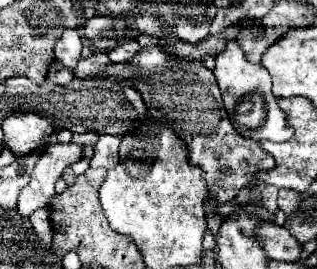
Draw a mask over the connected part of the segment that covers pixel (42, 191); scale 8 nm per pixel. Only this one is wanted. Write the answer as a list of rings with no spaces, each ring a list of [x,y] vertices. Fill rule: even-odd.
[[[50,143],[34,165],[30,183],[18,195],[20,215],[30,217],[34,211],[48,207],[54,197],[54,185],[62,177],[64,167],[82,159],[82,145],[76,143]]]

